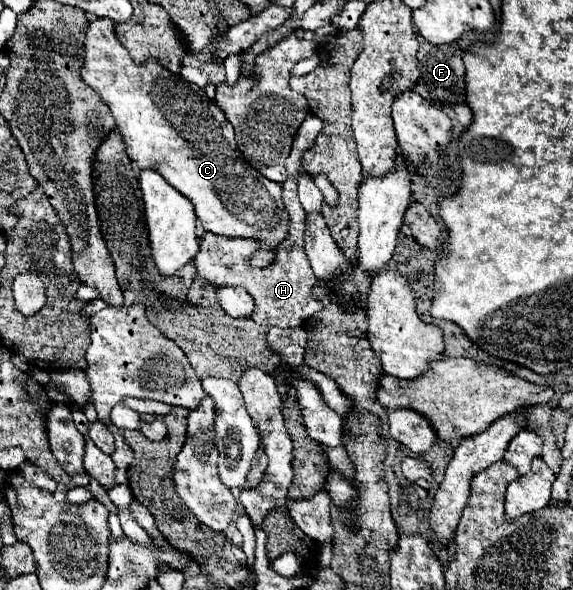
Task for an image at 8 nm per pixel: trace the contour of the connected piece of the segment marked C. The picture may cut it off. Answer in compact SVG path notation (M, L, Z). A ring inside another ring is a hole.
M95 19L89 23L89 29L85 31L85 65L81 67L81 77L109 105L117 121L117 129L123 135L127 155L137 163L139 169L157 167L157 171L177 191L191 199L205 231L223 237L259 241L259 251L255 251L249 259L251 267L269 267L269 263L273 263L273 249L289 233L289 215L281 199L281 185L263 177L243 159L237 149L231 123L201 87L167 71L155 59L147 59L147 63L133 63L129 51L119 43L115 35L115 23L111 19Z

